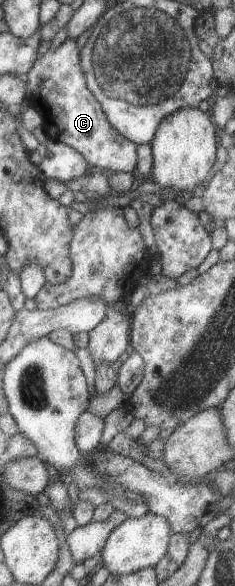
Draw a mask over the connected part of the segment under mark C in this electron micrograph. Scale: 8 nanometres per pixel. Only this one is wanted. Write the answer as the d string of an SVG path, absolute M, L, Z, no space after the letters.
M68 38L56 51L48 51L41 56L37 65L27 77L31 107L38 110L46 118L50 132L58 141L71 145L87 161L88 165L100 167L108 174L111 172L133 173L138 163L138 146L128 141L119 131L112 127L105 113L86 83L86 73L82 69L82 57L76 41Z

